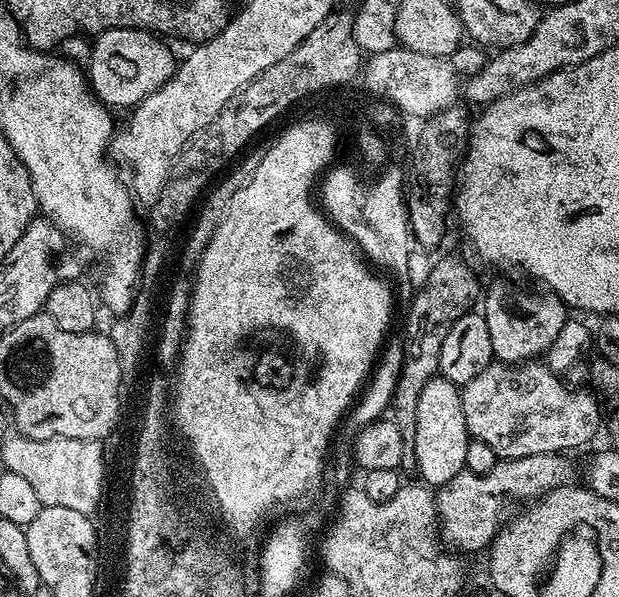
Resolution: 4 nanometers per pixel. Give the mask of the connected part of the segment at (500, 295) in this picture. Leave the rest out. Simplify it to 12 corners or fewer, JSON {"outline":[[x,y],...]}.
{"outline":[[491,288],[481,315],[492,357],[542,357],[569,319],[546,290]]}

